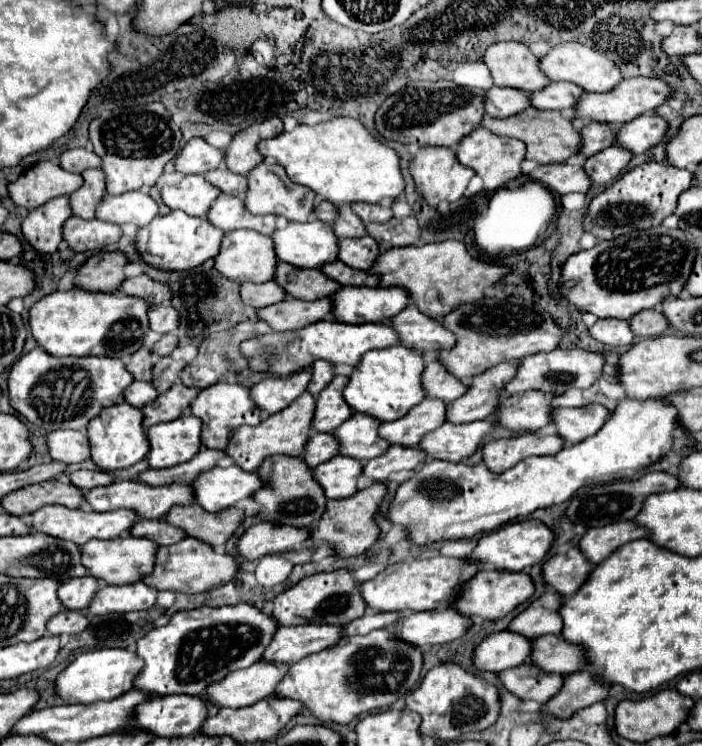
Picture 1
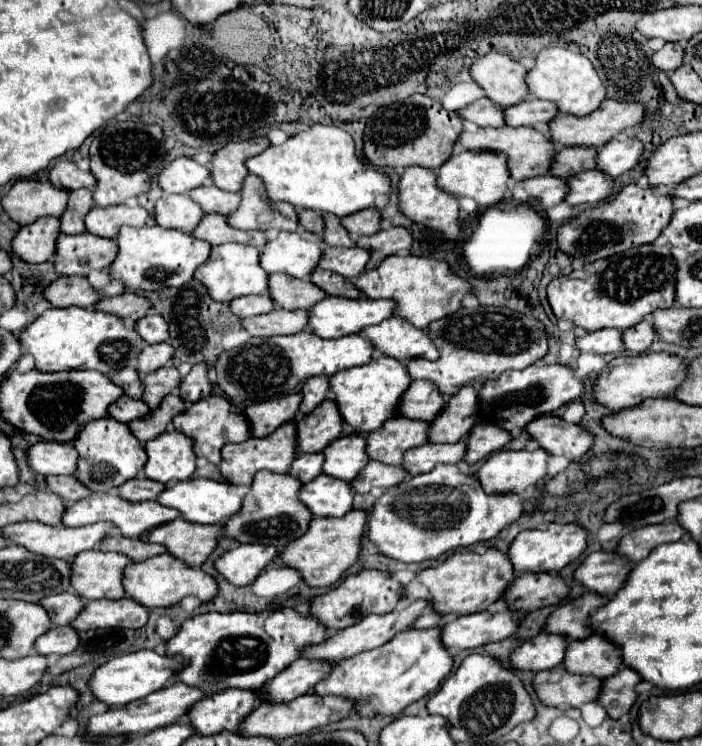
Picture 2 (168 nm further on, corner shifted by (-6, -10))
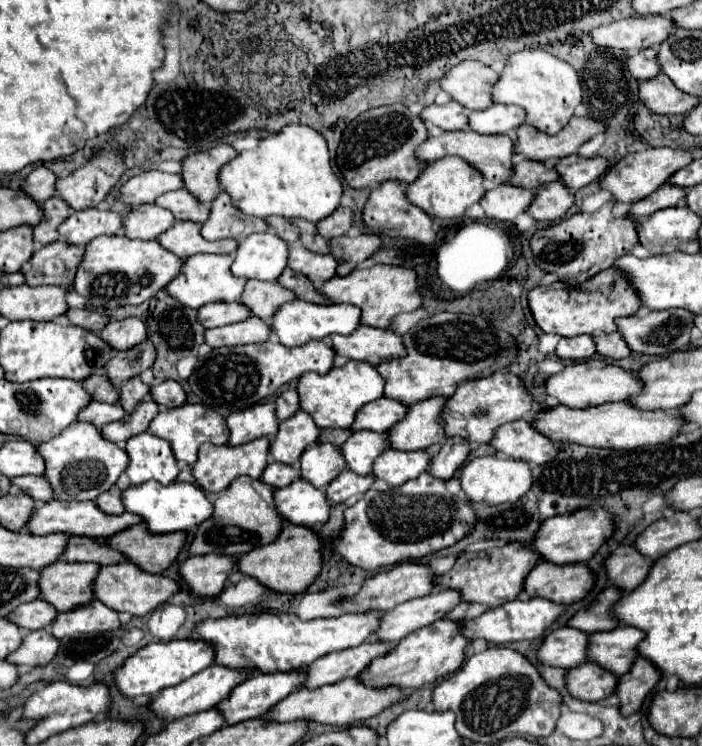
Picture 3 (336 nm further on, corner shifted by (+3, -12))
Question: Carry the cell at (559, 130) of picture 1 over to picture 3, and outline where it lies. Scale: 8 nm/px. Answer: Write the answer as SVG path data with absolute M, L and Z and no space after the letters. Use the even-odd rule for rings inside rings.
M470 128L468 130L458 130L458 132L444 132L442 136L438 138L428 138L424 144L418 146L416 150L416 156L424 162L434 162L438 158L444 158L448 154L454 154L454 156L460 156L464 158L466 162L470 162L472 166L476 166L482 174L484 174L483 186L486 191L491 190L498 184L504 184L512 178L512 146L516 142L506 136L506 134L494 134L494 136L486 136L486 134L478 134L478 132L472 132Z

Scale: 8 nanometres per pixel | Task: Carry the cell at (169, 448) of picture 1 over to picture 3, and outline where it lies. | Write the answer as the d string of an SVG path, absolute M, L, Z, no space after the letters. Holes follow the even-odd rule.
M150 432L130 438L124 450L130 458L126 476L130 478L132 486L144 484L148 480L158 480L160 484L168 486L180 472L170 444L152 436Z

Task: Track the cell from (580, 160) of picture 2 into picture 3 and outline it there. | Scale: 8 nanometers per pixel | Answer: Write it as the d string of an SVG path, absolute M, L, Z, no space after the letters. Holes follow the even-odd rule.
M524 160L524 162L520 162L520 164L514 166L514 174L512 174L510 182L514 186L536 190L544 182L554 182L554 180L558 180L554 166L548 166L546 162Z

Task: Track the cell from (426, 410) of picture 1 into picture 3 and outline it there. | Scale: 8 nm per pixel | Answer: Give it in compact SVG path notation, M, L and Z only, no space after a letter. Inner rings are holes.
M354 432L344 444L342 454L350 470L358 474L372 474L372 464L380 456L380 452L388 450L388 432Z

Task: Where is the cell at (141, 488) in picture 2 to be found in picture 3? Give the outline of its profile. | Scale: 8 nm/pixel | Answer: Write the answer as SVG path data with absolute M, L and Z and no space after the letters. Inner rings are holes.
M114 484L108 492L104 492L104 494L100 494L98 498L96 498L96 504L98 504L98 508L102 510L102 512L106 512L106 514L122 514L124 512L124 506L122 506L122 500L120 500L120 494L122 494L124 490L118 486L118 484Z

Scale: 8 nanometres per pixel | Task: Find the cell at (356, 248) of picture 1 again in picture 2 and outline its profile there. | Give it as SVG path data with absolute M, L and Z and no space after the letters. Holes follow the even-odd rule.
M355 246L355 248L323 248L321 260L319 260L319 268L331 270L335 274L341 274L343 278L355 280L365 264L369 260L369 252Z

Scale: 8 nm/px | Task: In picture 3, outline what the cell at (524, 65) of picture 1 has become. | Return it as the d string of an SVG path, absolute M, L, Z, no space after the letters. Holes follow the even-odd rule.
M464 60L440 80L440 86L468 110L484 110L494 104L492 88L498 78L500 74L490 66L478 60Z

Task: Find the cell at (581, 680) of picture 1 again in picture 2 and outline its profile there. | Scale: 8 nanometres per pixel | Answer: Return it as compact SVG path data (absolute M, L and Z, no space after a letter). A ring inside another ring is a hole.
M629 666L621 668L615 676L609 676L603 682L603 690L599 694L599 704L603 704L603 708L607 710L607 714L611 718L625 716L637 700L635 686L639 682L641 682L641 676L633 668L629 668Z

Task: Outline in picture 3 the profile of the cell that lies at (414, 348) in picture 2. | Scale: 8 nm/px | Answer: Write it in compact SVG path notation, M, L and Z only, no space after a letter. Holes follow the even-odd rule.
M360 326L356 332L346 336L330 336L332 348L340 356L348 356L350 360L362 360L378 366L384 360L404 356L404 342L400 334L392 330L380 330L372 326Z

